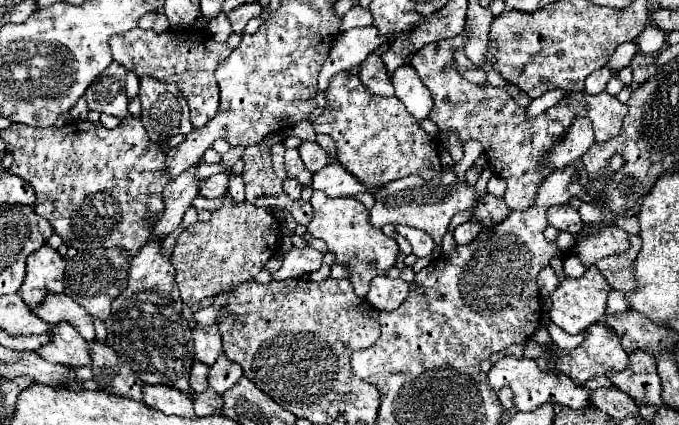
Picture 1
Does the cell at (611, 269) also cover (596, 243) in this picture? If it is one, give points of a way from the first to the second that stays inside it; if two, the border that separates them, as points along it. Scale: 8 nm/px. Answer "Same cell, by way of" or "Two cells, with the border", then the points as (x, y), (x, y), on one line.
Two cells, with the border (596, 266), (596, 263), (603, 258), (626, 253), (631, 247), (629, 234)

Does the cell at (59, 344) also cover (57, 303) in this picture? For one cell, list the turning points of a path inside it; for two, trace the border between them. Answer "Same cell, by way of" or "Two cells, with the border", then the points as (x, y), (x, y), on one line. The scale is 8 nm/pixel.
Two cells, with the border (52, 327), (59, 322), (68, 322), (68, 325), (73, 326), (88, 341)

